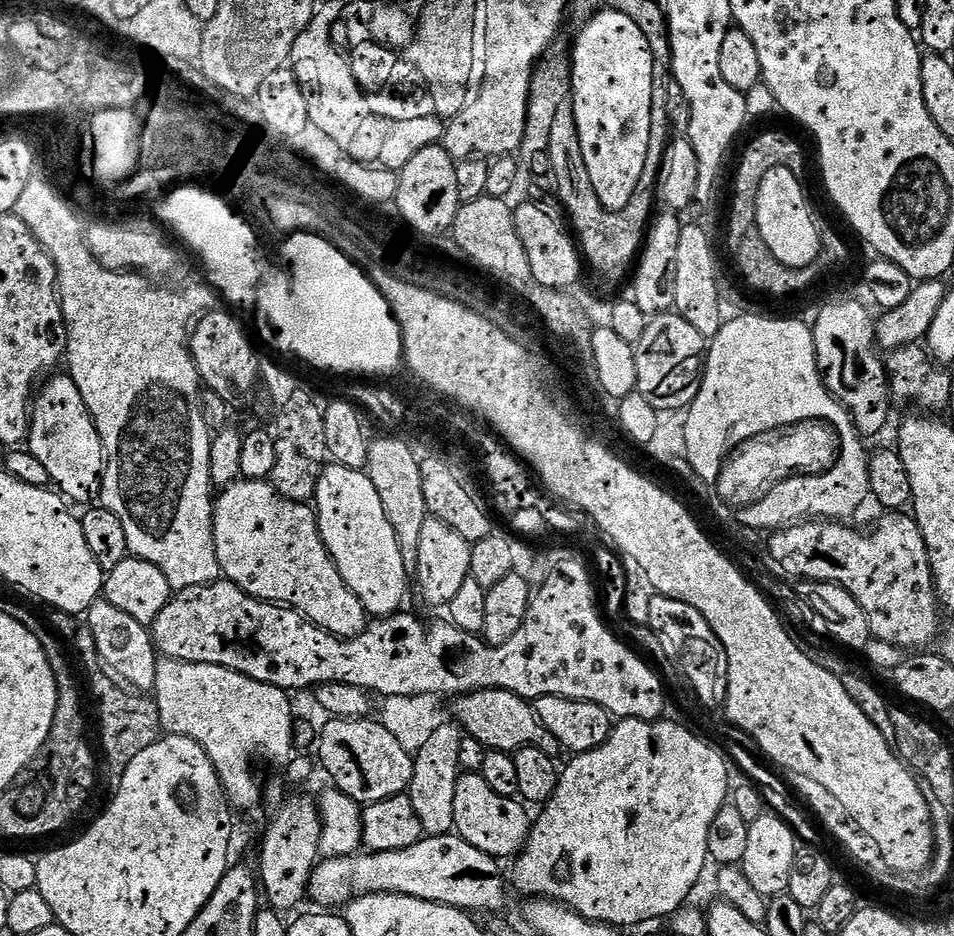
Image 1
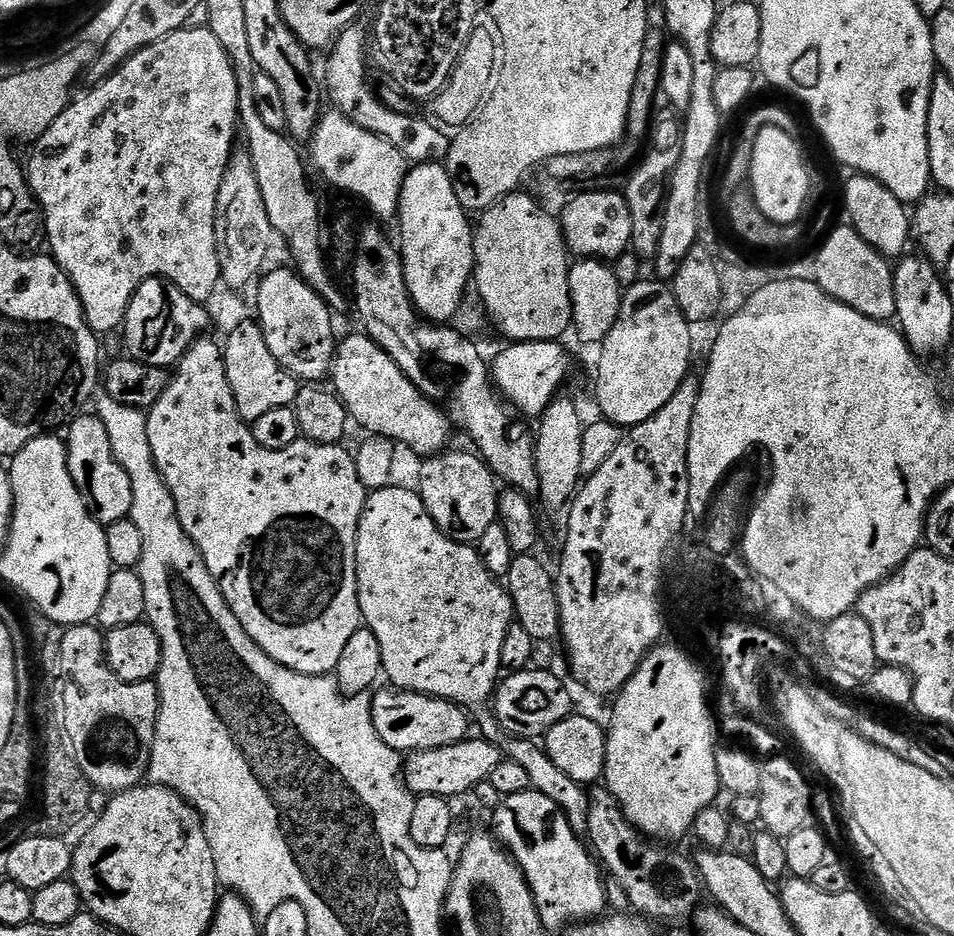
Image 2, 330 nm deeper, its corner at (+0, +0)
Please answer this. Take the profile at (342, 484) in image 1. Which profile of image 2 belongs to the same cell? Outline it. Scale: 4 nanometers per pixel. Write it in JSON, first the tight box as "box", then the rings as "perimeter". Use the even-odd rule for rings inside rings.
{"box":[356,486,514,704],"perimeter":[[[389,486],[376,491],[369,491],[362,518],[358,522],[356,535],[356,581],[358,582],[358,602],[363,623],[378,638],[378,646],[382,646],[383,675],[389,676],[391,687],[405,692],[420,692],[423,696],[437,696],[439,700],[450,700],[454,704],[484,704],[493,699],[497,681],[501,679],[502,642],[506,639],[506,630],[514,623],[512,599],[507,587],[497,577],[491,576],[486,570],[484,559],[479,551],[470,544],[458,544],[444,533],[430,518],[426,506],[422,502],[419,491],[408,488]]]}

